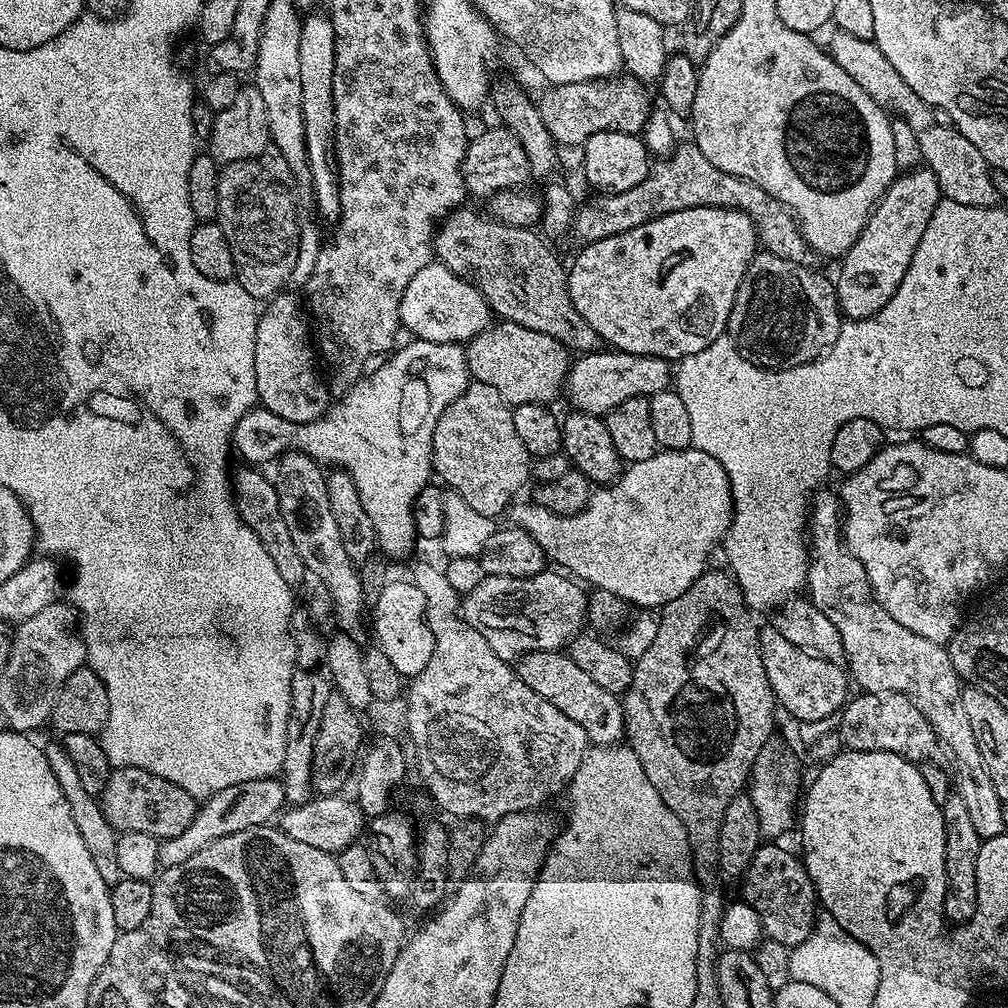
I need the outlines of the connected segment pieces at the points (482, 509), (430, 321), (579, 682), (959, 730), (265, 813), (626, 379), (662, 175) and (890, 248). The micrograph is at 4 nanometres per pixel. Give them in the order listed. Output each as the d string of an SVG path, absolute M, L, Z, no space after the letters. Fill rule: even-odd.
M472 380L442 410L432 435L432 466L435 475L482 516L499 517L519 497L520 487L530 480L530 457L514 430L512 408L494 386Z
M439 262L422 266L422 270L418 270L414 278L410 278L406 294L402 294L400 323L403 331L413 332L411 335L417 340L425 340L431 344L463 345L486 330L493 320L492 309L476 286Z
M529 650L521 656L515 665L515 670L550 706L562 710L566 718L578 722L582 730L586 730L589 741L596 746L616 746L625 739L624 730L624 705L621 697L610 694L610 690L602 690L591 680L590 674L585 674L574 661L563 651L559 652L534 652Z
M820 490L813 495L810 501L810 515L806 520L806 540L810 545L808 548L808 583L806 585L807 595L810 597L814 606L818 606L818 610L822 610L822 614L826 614L826 618L830 618L830 622L834 622L834 630L838 630L838 634L842 638L842 650L844 651L844 664L850 673L851 679L854 681L857 689L865 692L893 692L894 694L902 694L909 696L910 699L918 706L918 710L926 718L926 722L932 724L932 728L936 731L936 739L941 745L948 747L948 752L952 755L952 760L956 763L956 776L954 772L954 790L957 795L962 798L962 806L966 806L969 817L972 819L974 831L980 835L981 841L994 840L997 836L1005 835L1006 829L1002 826L1002 806L1003 802L998 798L998 793L994 791L994 785L990 783L990 774L986 774L986 762L982 762L982 754L978 754L978 741L974 738L974 730L970 726L970 718L966 718L966 709L962 706L962 681L960 675L954 670L954 666L950 662L950 654L945 645L938 642L930 642L930 638L922 638L922 634L914 634L914 630L906 630L906 626L901 626L899 622L894 622L894 618L890 618L890 614L886 614L886 610L882 610L882 606L876 600L876 596L872 593L870 582L866 578L866 570L862 566L862 562L858 562L858 558L854 558L854 554L850 554L850 550L842 539L842 505L839 495L835 491L824 492Z
M276 778L251 780L241 784L231 793L231 796L229 790L218 790L218 794L208 797L197 807L194 822L190 822L190 826L186 826L182 834L160 841L158 862L161 869L173 868L186 862L186 858L194 858L198 850L202 850L218 838L226 838L226 834L238 834L238 830L250 830L259 824L275 821L286 804L283 783ZM231 796L232 801L228 804L228 798Z
M615 350L585 352L571 361L566 396L568 392L568 400L573 409L602 418L607 412L614 410L614 406L626 402L626 398L650 397L669 391L673 380L674 372L669 361L657 356L639 356Z
M694 142L677 143L671 154L657 159L649 167L646 178L642 178L638 186L630 186L630 190L621 192L596 194L593 200L585 204L583 201L577 207L571 235L577 236L584 244L593 244L602 238L634 230L634 226L642 226L687 208L738 208L754 222L756 239L763 251L805 266L813 263L811 260L814 260L814 253L804 241L800 225L791 209L778 202L778 198L766 194L762 186L754 186L754 182L746 178L718 170L718 166L714 166L714 162L710 162L710 158L706 158L706 154L702 154Z
M926 166L897 175L886 194L876 203L858 242L854 242L839 261L840 277L834 280L836 301L847 319L868 320L878 314L890 298L894 298L902 278L906 278L914 250L918 250L918 242L922 242L922 234L926 234L934 206L938 206L941 198L938 178Z

